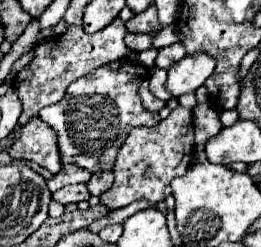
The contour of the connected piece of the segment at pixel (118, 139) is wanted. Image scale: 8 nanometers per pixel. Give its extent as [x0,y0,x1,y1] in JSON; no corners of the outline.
[39,61,161,173]

